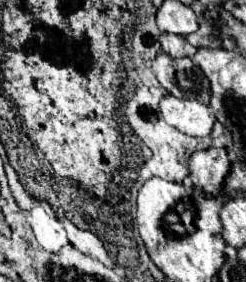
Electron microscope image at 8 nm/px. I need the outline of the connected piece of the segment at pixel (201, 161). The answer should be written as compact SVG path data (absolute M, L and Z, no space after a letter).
M206 149L192 153L190 161L190 179L196 189L206 197L220 197L224 189L224 179L230 173L230 159L226 149Z

